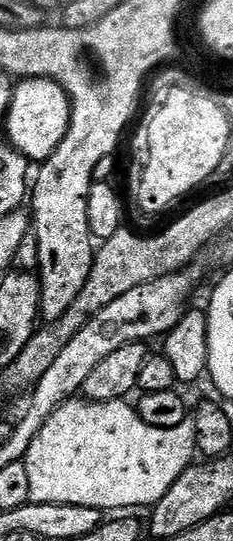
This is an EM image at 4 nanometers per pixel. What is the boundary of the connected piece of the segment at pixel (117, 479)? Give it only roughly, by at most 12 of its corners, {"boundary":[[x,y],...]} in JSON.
{"boundary":[[73,399],[24,456],[30,498],[151,507],[197,456],[196,422]]}

